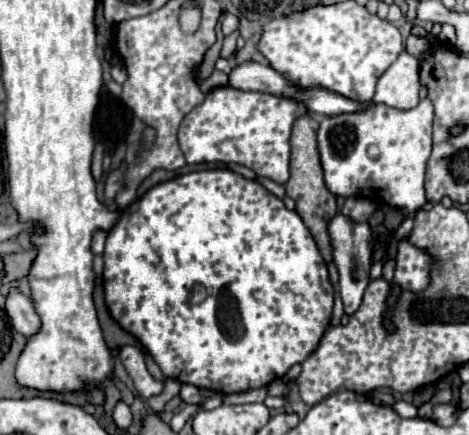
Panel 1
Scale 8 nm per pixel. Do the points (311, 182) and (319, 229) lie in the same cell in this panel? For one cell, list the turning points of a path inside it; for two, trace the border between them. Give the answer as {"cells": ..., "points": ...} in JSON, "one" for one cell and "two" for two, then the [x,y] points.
{"cells":"one","points":[[309,206]]}

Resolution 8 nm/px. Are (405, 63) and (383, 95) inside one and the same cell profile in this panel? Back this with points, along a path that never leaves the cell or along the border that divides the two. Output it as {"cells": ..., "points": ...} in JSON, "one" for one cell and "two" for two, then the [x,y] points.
{"cells":"one","points":[[390,76]]}

